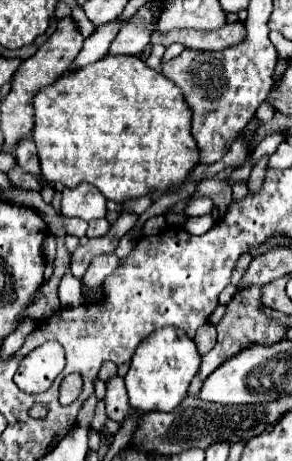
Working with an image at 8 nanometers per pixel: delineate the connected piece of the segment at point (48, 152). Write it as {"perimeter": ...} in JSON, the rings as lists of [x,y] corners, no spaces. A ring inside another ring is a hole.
{"perimeter":[[[105,56],[95,64],[67,72],[53,86],[41,90],[33,98],[33,106],[35,128],[31,136],[39,150],[41,174],[51,184],[61,182],[75,188],[87,182],[99,188],[107,200],[125,202],[185,182],[199,164],[197,142],[191,136],[191,108],[183,92],[137,56]]]}

